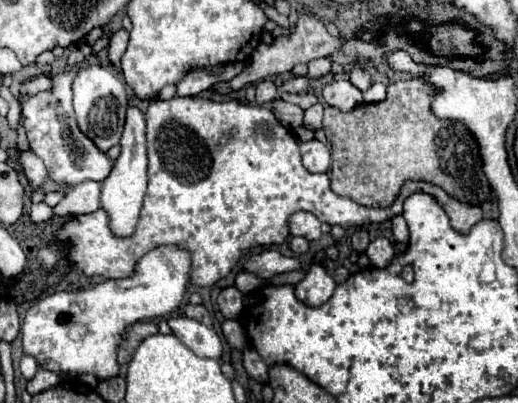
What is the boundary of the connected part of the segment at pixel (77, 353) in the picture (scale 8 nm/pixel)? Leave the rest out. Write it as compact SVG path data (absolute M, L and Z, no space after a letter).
M156 246L146 252L134 274L118 280L104 280L80 292L54 292L32 304L22 324L24 354L36 358L40 368L56 374L94 374L98 380L118 376L114 348L126 324L150 320L176 310L190 284L190 252L180 246Z

